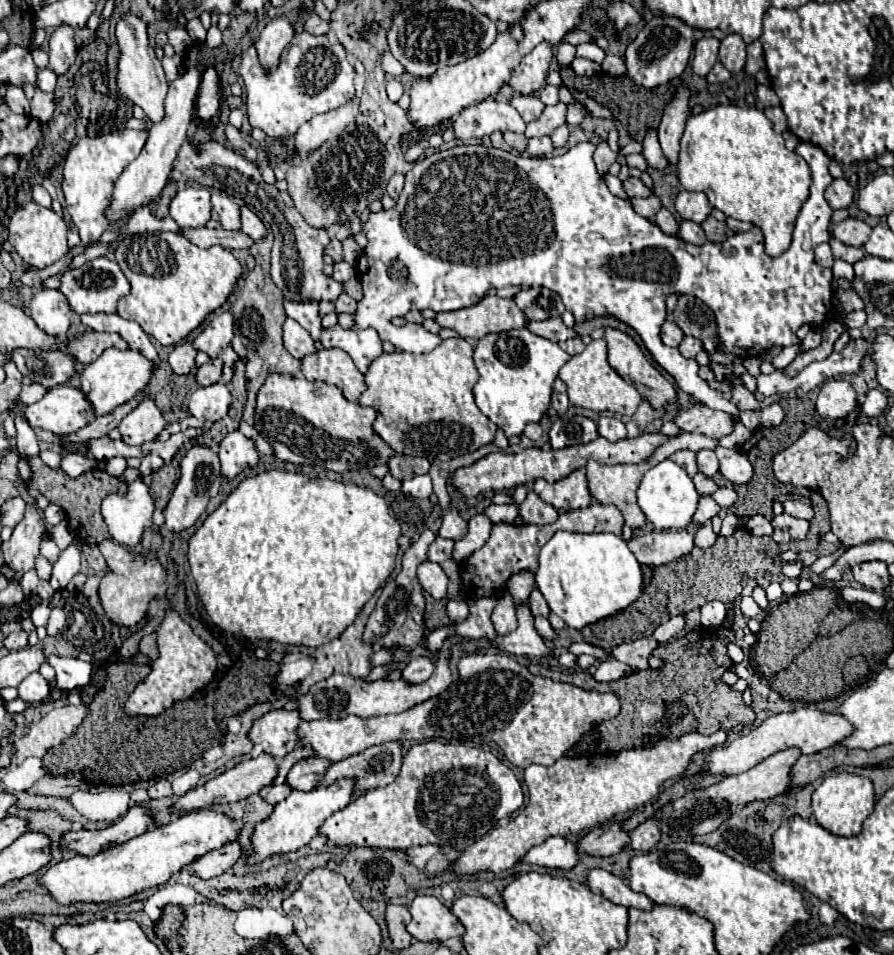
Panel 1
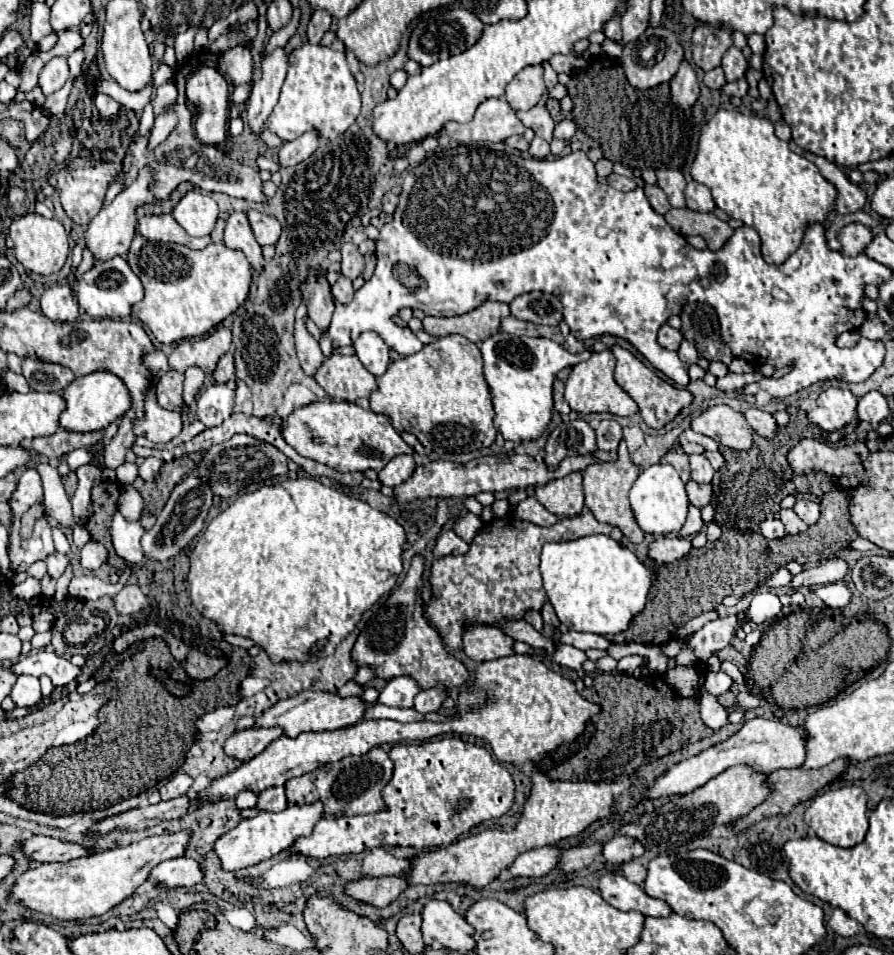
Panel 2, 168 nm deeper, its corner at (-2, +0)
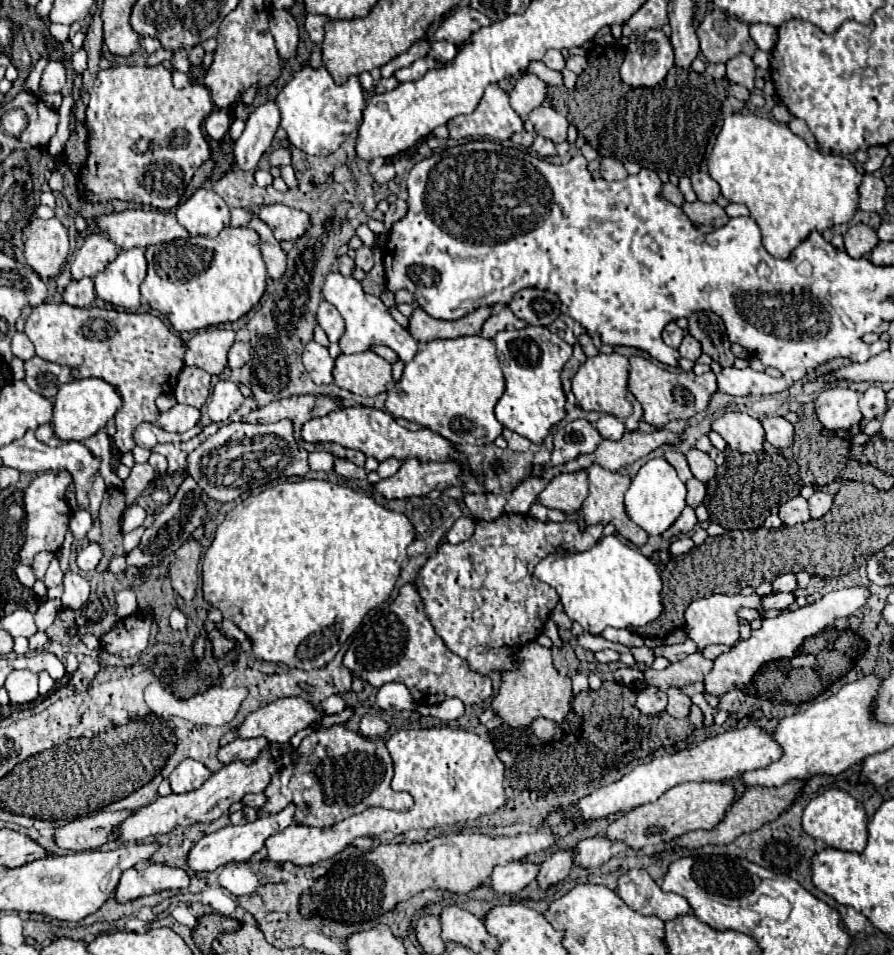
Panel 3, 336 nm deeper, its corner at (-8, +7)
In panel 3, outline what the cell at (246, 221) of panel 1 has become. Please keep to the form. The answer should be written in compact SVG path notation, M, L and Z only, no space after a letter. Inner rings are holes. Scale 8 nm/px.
M284 204L262 206L258 216L272 228L276 240L296 240L296 236L304 234L308 224L308 214Z

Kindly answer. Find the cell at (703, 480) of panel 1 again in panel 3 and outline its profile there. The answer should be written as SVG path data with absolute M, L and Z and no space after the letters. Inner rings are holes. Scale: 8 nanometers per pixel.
M690 478L690 480L686 482L686 488L688 488L688 498L686 498L688 506L692 506L692 508L698 508L698 506L702 504L704 496L706 496L706 486L704 486L700 480L696 480L696 478Z

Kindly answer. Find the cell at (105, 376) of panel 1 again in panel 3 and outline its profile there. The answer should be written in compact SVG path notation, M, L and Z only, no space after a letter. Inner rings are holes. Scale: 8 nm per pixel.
M80 378L80 380L72 380L68 384L64 384L64 388L60 388L60 392L54 398L54 418L52 418L52 426L54 432L60 440L84 440L92 434L96 434L98 430L106 428L106 424L116 416L116 412L122 406L122 398L118 394L118 390L108 384L102 378Z

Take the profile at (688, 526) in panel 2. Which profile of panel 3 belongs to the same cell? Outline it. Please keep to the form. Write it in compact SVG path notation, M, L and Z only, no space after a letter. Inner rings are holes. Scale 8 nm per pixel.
M686 506L680 514L680 518L670 526L670 536L680 536L680 534L690 534L698 526L698 518L692 506Z

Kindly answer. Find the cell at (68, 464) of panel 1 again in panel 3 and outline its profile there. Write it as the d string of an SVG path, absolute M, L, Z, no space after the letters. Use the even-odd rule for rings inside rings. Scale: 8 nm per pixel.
M100 430L94 436L86 438L82 444L100 460L100 474L104 474L106 484L108 486L114 486L114 484L120 486L120 480L110 470L110 438L108 438L108 434L104 430Z

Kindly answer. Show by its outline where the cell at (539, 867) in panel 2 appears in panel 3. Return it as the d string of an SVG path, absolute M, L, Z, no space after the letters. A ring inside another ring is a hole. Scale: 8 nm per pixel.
M512 860L504 866L494 868L490 876L490 884L500 894L516 894L532 880L536 880L538 872L540 872L540 864L532 864L526 860Z

